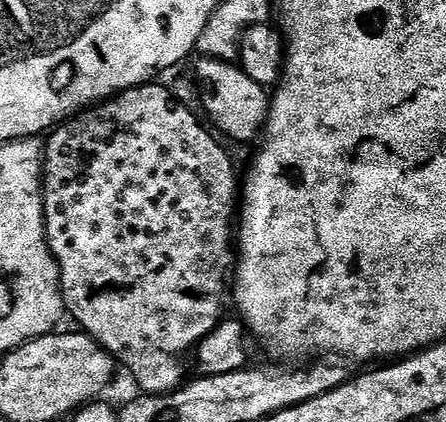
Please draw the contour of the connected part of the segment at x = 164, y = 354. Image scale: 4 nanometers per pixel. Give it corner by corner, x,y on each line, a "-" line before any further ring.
148,84
125,90
113,98
80,110
46,135
43,151
43,219
51,255
59,265
59,286
63,289
66,313
70,317
72,314
79,325
76,327
95,339
95,343
102,346
120,367
131,369
136,384
145,393
167,396
185,382
183,362
179,357
190,350
192,353
203,339
214,332
224,317
223,293
226,290
228,293
229,271
233,266
233,223
237,218
237,195
241,182
238,177
235,179
235,166
222,146
224,143
204,125
198,113
195,115
185,103
178,102
165,87
159,85

